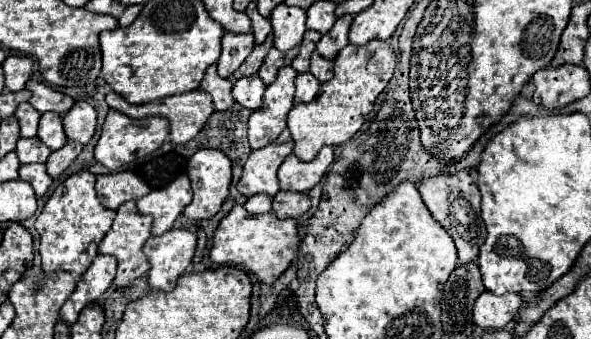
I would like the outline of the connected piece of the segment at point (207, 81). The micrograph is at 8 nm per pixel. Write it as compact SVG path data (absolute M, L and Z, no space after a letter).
M209 65L207 67L205 77L201 81L201 89L207 91L213 97L213 105L215 105L217 111L225 111L225 109L229 109L235 103L235 99L231 95L233 83L231 83L231 79L219 77L217 65Z

